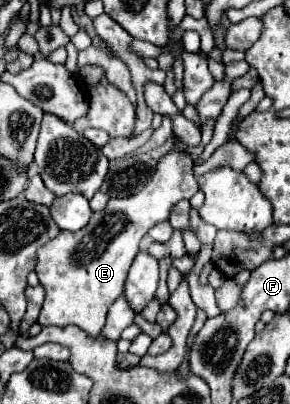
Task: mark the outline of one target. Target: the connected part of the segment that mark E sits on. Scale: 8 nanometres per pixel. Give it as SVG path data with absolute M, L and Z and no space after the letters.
M175 137L175 145L165 153L151 181L133 197L109 199L107 207L93 213L87 227L71 233L61 231L55 239L37 249L37 275L45 289L45 303L39 315L41 327L77 325L89 337L99 337L111 303L121 295L129 265L133 263L141 237L159 221L169 217L171 207L181 199L191 199L199 191L193 175L193 159Z

